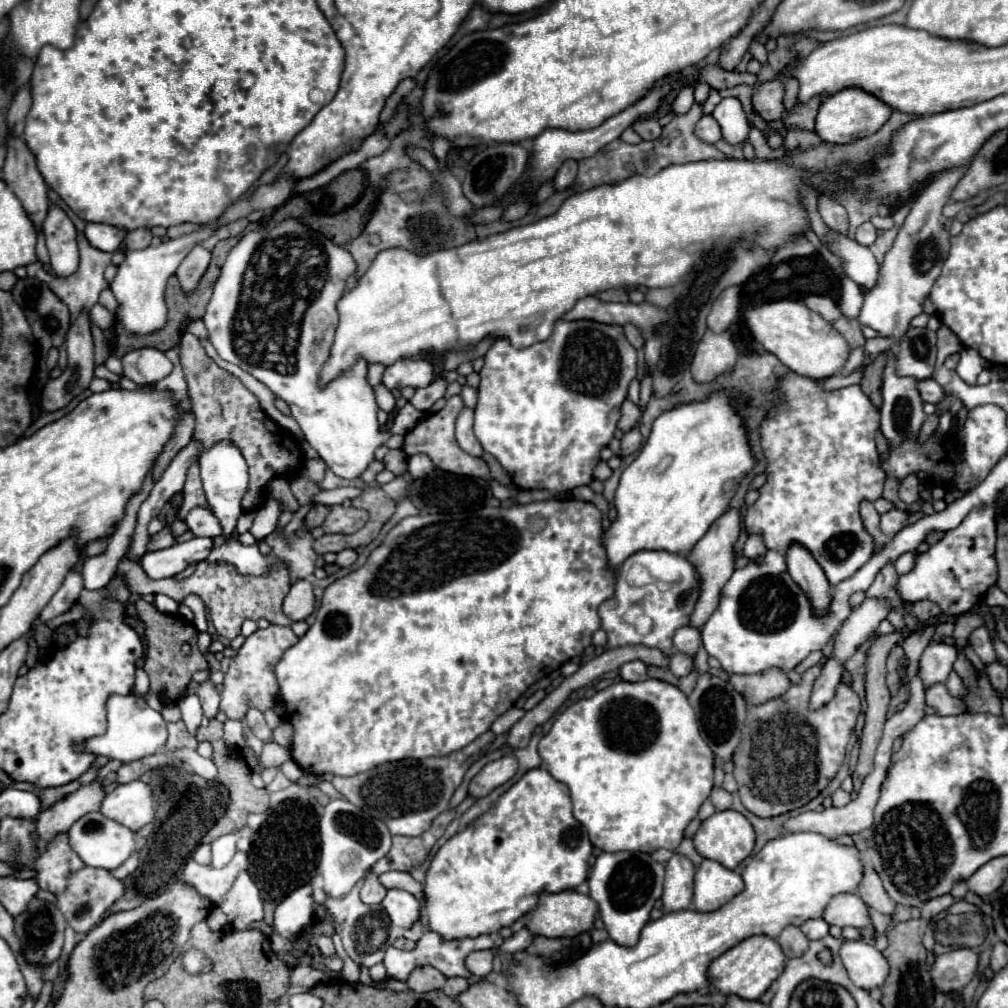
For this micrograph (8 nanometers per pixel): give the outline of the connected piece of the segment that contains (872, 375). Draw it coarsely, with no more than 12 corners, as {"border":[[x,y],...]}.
{"border":[[888,354],[864,368],[862,392],[876,408],[882,406],[882,370]]}

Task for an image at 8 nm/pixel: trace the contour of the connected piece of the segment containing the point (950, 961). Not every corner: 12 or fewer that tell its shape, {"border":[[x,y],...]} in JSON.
{"border":[[958,948],[936,958],[932,982],[962,990],[976,974],[978,954]]}

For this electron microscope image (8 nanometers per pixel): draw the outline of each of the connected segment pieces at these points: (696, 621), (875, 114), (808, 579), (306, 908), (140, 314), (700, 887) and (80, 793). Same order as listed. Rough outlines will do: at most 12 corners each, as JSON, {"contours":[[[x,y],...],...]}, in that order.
{"contours":[[[738,510],[724,512],[688,554],[700,576],[690,626],[704,626],[734,572]],[[846,88],[820,104],[814,132],[850,144],[892,114],[876,96]],[[804,546],[786,550],[792,580],[808,596],[814,616],[832,600],[824,570]],[[310,884],[274,912],[276,932],[292,940],[314,918]],[[214,230],[126,252],[110,284],[132,334],[166,322],[164,288]],[[714,860],[694,876],[694,910],[714,912],[744,890]],[[102,784],[74,794],[38,814],[46,840],[68,830],[80,816],[98,810]]]}

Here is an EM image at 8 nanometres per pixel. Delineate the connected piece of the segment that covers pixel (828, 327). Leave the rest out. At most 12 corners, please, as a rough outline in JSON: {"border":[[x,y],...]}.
{"border":[[804,302],[748,308],[752,336],[812,380],[842,372],[846,338]]}

